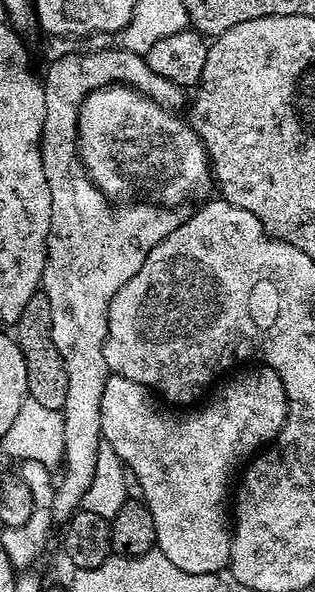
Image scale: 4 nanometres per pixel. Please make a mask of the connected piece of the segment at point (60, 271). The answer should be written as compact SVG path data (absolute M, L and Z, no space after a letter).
M121 46L102 48L99 52L70 52L67 56L52 61L46 76L44 72L44 130L41 146L44 178L52 194L52 222L50 237L46 243L46 265L40 288L46 293L52 306L52 342L56 342L56 350L60 350L60 358L64 358L64 366L68 370L68 398L64 398L61 410L64 417L64 458L60 469L62 477L57 477L54 501L50 507L55 521L58 522L69 520L81 509L84 494L88 486L92 486L97 454L104 445L100 426L100 398L104 398L108 375L104 342L108 334L108 312L112 298L116 298L124 282L128 282L135 276L136 270L144 266L150 251L160 242L164 242L164 238L168 238L172 230L180 227L184 219L183 213L178 213L181 211L170 206L159 206L154 202L126 202L115 206L95 184L90 183L90 175L78 154L78 111L87 94L108 84L124 84L128 88L134 88L171 110L181 109L184 94L182 86L153 73L145 55L129 52Z

